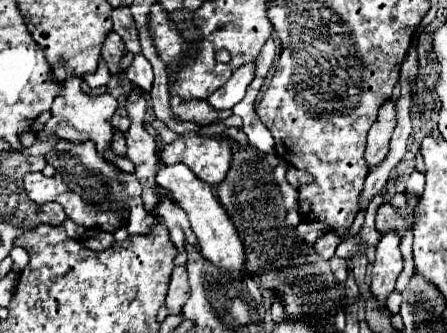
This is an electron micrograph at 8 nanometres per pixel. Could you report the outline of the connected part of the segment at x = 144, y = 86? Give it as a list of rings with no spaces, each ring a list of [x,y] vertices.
[[[135,56],[133,64],[125,70],[125,76],[143,94],[147,94],[153,86],[153,70],[151,70],[151,64],[145,56]]]

